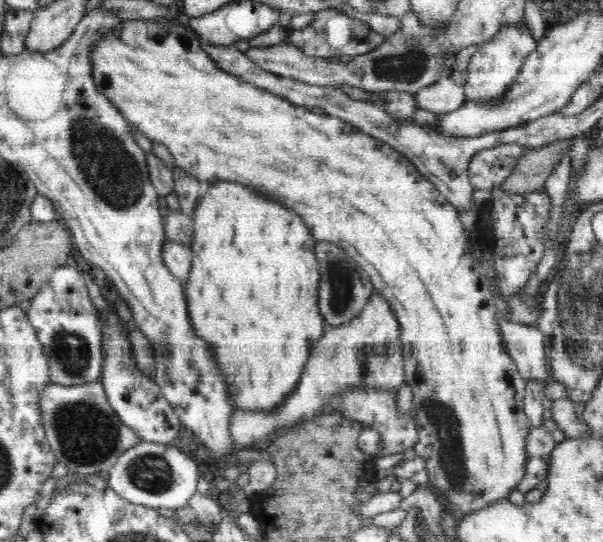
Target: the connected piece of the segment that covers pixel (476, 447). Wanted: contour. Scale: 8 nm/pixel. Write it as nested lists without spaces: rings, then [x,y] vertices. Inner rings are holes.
[[[137,19],[137,21],[124,20],[117,28],[111,29],[91,49],[92,80],[98,92],[104,95],[120,111],[120,114],[137,127],[138,131],[146,136],[150,142],[164,145],[175,163],[186,173],[193,175],[204,185],[221,181],[230,181],[244,184],[268,198],[274,198],[283,207],[294,211],[310,228],[311,234],[317,241],[332,242],[350,254],[358,265],[368,274],[373,288],[380,297],[383,297],[395,313],[399,323],[400,349],[404,358],[404,382],[412,389],[412,409],[417,416],[413,416],[417,426],[418,441],[413,445],[415,455],[426,460],[428,472],[428,485],[439,493],[444,505],[451,505],[452,511],[456,509],[462,515],[468,515],[484,509],[492,503],[502,499],[509,499],[510,493],[518,489],[518,483],[524,479],[526,473],[526,437],[530,433],[529,420],[524,413],[524,395],[526,383],[509,357],[504,346],[504,338],[500,332],[498,319],[500,313],[494,304],[494,293],[490,290],[490,280],[486,269],[479,259],[470,254],[471,242],[469,232],[464,230],[460,222],[458,211],[442,195],[437,187],[427,180],[402,153],[393,149],[389,144],[375,139],[354,125],[344,122],[332,115],[316,115],[310,109],[293,105],[268,91],[259,89],[240,77],[222,71],[214,60],[202,50],[201,40],[198,41],[196,33],[186,27],[164,27],[164,23]]]

